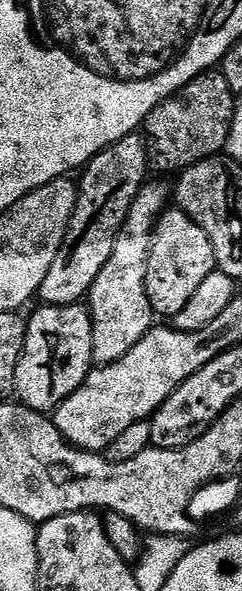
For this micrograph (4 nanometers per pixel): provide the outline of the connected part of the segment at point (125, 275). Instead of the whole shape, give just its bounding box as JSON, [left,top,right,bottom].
[89,183,169,365]

